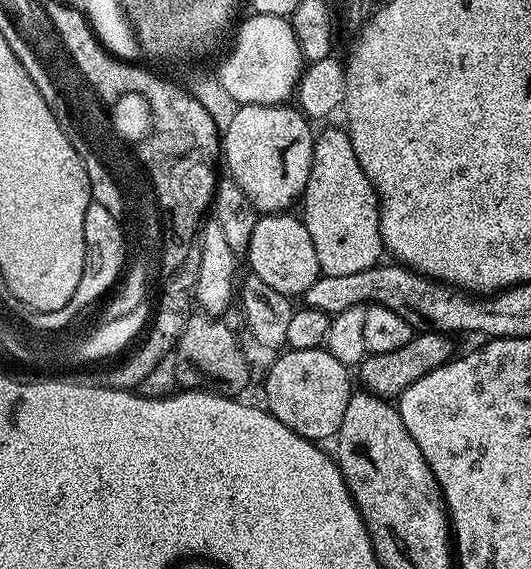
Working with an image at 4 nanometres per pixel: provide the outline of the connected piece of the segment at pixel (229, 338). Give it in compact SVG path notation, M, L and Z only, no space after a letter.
M208 314L189 317L183 334L177 339L177 383L185 390L213 390L234 398L249 384L249 360L237 341L237 336L225 325L224 319Z

